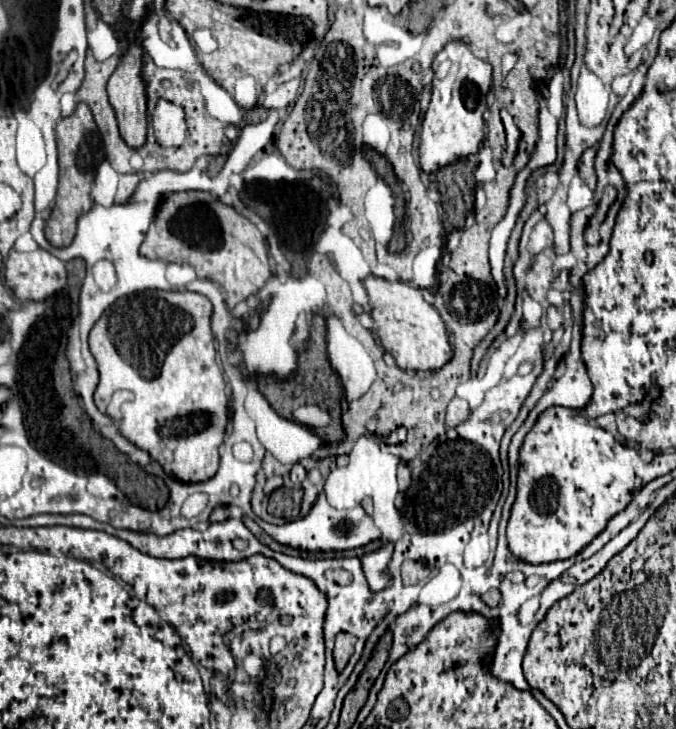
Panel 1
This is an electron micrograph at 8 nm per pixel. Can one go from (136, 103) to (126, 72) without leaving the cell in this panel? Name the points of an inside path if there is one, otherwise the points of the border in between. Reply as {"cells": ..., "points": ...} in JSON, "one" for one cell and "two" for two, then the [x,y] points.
{"cells":"one","points":[[130,88]]}

